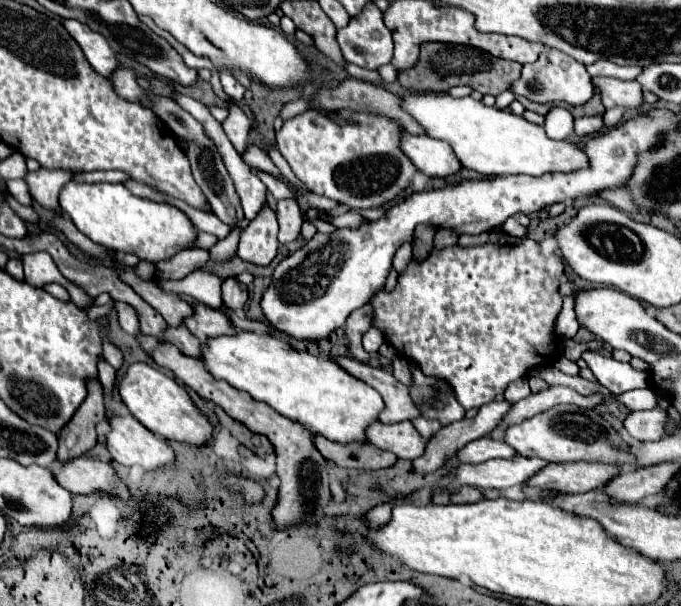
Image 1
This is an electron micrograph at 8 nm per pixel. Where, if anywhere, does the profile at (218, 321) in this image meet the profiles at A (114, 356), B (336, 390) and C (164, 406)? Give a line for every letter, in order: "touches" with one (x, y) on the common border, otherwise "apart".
A: apart
B: touches (220, 336)
C: apart

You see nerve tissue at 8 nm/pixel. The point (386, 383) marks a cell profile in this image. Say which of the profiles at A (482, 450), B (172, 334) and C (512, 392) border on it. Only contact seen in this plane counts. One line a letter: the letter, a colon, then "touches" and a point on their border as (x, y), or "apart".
A: apart
B: apart
C: apart

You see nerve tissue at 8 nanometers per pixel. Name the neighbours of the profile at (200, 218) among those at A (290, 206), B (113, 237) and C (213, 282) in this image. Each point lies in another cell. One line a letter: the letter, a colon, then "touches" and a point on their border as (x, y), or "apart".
A: apart
B: touches (184, 213)
C: apart

